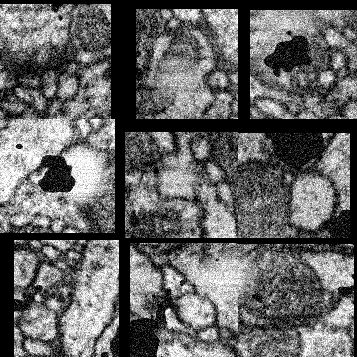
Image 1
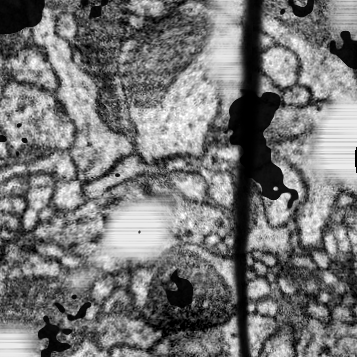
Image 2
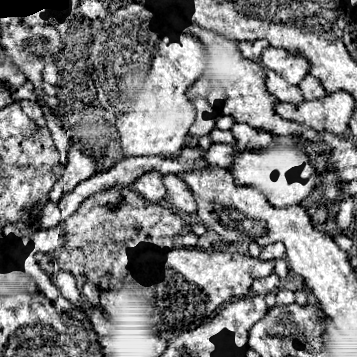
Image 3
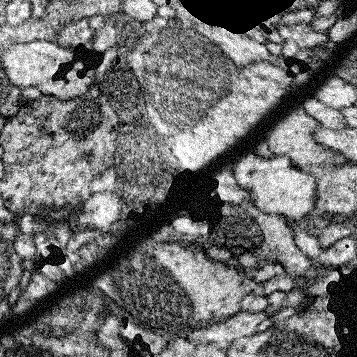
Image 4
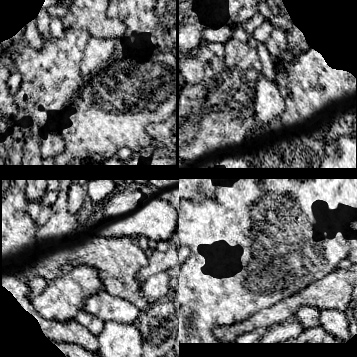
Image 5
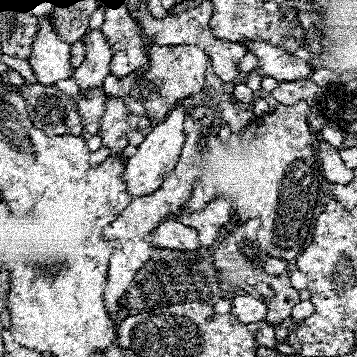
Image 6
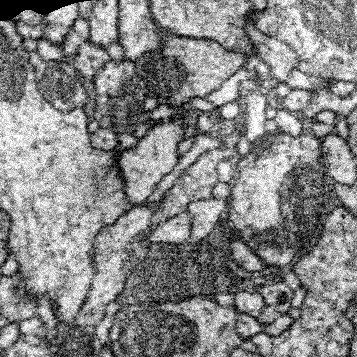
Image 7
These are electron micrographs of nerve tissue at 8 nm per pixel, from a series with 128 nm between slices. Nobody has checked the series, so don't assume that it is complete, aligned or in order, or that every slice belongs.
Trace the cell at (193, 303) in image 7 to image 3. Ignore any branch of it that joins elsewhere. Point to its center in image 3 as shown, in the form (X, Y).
(4, 161)

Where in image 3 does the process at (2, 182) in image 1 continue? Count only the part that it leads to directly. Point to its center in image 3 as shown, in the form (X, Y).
(140, 68)

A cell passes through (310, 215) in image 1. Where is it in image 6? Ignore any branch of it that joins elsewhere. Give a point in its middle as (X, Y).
(158, 153)

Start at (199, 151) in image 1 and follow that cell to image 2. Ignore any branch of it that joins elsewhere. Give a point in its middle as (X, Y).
(67, 25)

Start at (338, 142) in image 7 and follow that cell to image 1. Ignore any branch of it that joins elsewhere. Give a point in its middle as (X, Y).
(350, 88)

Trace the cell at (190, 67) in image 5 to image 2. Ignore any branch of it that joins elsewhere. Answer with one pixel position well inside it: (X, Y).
(103, 289)

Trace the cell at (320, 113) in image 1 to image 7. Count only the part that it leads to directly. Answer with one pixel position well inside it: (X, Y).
(317, 343)

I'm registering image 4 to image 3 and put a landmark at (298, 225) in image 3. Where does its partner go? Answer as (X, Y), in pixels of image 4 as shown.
(306, 251)

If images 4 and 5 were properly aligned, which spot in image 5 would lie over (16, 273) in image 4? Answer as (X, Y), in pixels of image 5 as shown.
(270, 0)

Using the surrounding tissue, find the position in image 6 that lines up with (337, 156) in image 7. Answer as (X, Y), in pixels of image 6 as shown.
(330, 148)

